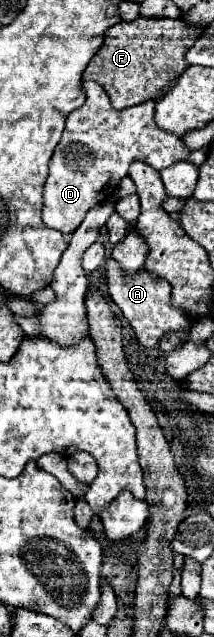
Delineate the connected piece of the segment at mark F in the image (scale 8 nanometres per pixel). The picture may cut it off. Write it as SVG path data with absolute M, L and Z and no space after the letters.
M139 16L133 22L119 22L105 32L101 48L83 72L83 80L101 84L117 110L155 100L161 88L187 68L185 52L195 44L195 40L189 38L191 32L193 30L181 26L181 20L171 18Z

